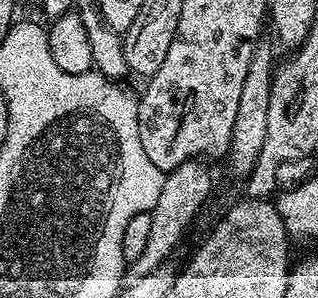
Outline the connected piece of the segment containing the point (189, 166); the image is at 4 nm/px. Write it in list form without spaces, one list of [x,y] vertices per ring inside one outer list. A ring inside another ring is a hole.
[[[188,159],[186,163],[165,175],[163,189],[159,191],[159,201],[149,211],[151,238],[147,241],[143,253],[139,253],[135,262],[128,264],[127,275],[130,280],[147,277],[149,273],[168,260],[165,258],[180,245],[185,230],[192,225],[193,218],[200,213],[201,206],[208,201],[209,194],[213,191],[213,179],[203,164],[204,162],[196,159]]]

